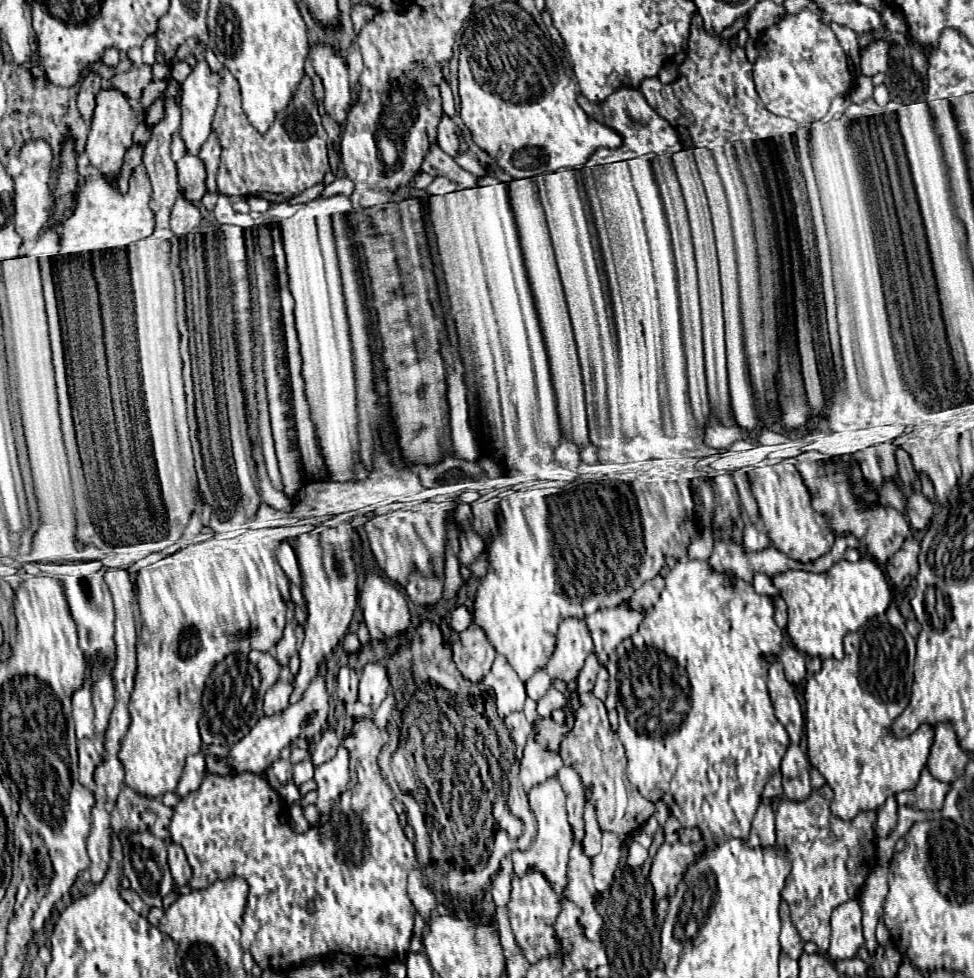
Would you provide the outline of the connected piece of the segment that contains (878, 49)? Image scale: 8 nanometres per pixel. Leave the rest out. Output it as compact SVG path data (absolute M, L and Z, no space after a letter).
M883 40L869 44L861 52L861 74L875 76L879 72L887 72L887 50L889 50L889 44Z

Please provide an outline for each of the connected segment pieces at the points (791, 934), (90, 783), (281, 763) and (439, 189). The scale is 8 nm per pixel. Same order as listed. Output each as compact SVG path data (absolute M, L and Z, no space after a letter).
M781 902L781 948L791 956L791 958L799 958L803 954L803 940L795 928L795 924L789 918L789 906L785 902Z
M89 738L79 740L77 748L79 748L79 782L85 788L93 788L95 786L93 774L95 774L95 768L99 766L101 754L95 750L93 740L89 740Z
M277 760L275 764L271 764L267 768L267 780L273 788L277 788L277 780L281 784L285 784L291 778L291 774L293 774L293 766L289 760Z
M437 176L431 186L427 188L429 194L447 194L447 192L455 192L459 190L459 184L451 184L451 180L447 180L445 176Z

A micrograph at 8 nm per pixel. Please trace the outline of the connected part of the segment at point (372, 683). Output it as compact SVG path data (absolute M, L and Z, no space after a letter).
M383 662L367 664L359 678L359 702L377 710L379 704L385 700L387 692L389 692L389 680L385 664Z

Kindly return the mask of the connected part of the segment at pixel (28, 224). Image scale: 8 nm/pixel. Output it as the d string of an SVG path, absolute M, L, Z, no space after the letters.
M45 140L27 142L21 148L19 160L23 162L23 172L15 178L15 232L27 242L35 240L41 232L41 228L49 220L47 208L51 206L53 198L49 192L49 166L51 166L51 148Z

